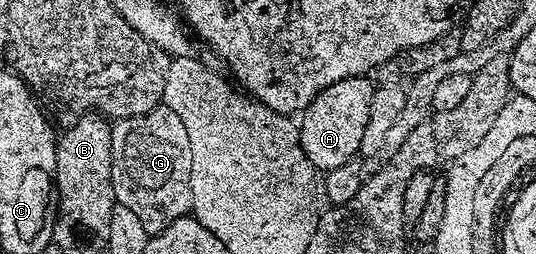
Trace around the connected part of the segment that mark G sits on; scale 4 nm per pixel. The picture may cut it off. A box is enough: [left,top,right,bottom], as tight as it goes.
[110,105,194,233]

